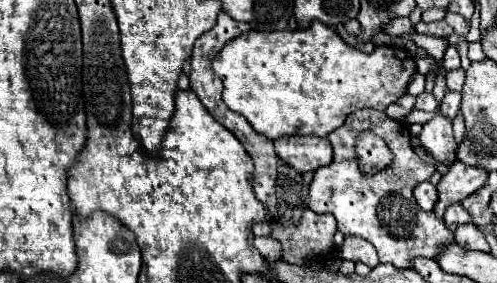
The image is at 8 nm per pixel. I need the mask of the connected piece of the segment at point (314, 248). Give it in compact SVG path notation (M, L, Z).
M305 210L299 226L273 224L271 236L283 246L283 260L291 264L301 264L307 258L329 260L337 246L333 234L337 232L337 222L333 214L315 214Z

